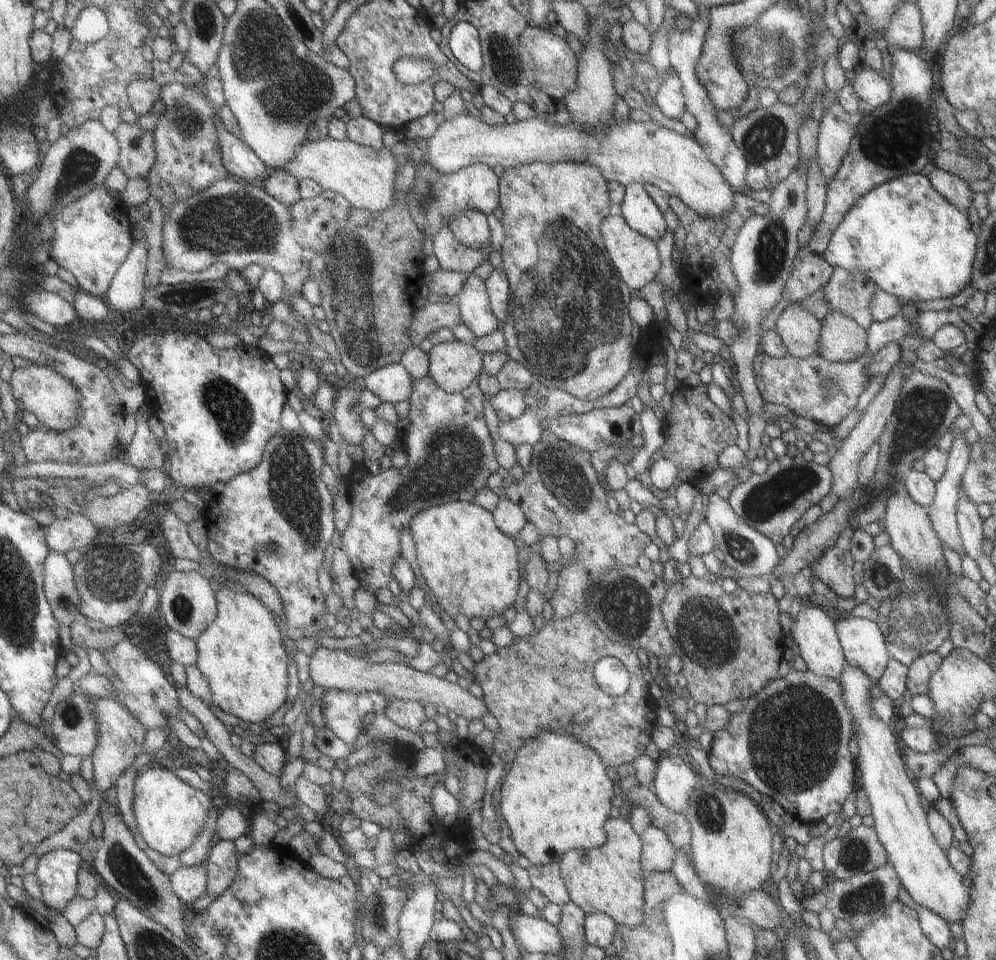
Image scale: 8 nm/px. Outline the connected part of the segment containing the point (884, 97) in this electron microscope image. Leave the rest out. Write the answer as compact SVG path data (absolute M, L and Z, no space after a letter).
M861 64L858 69L848 74L848 81L859 96L862 106L869 111L885 105L891 99L891 84L874 69Z

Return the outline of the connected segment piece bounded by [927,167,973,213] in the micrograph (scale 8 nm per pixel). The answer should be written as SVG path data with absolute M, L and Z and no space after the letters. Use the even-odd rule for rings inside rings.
M933 167L927 170L927 177L938 194L947 198L956 208L968 213L973 193L967 181L955 174Z

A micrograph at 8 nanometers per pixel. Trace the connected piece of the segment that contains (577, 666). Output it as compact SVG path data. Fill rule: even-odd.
M582 611L560 619L553 617L546 621L538 634L532 631L524 638L514 637L510 646L497 648L492 655L484 654L480 662L475 662L475 678L480 685L482 698L488 712L498 721L499 731L494 732L493 750L507 767L516 750L524 746L524 740L538 734L538 730L564 730L566 734L574 734L576 740L590 744L600 756L605 768L613 772L622 764L634 762L638 756L645 754L646 746L652 740L652 732L657 724L657 708L650 698L650 685L644 680L637 653L630 646L610 640L596 626L596 623ZM603 657L620 660L630 674L629 686L621 696L604 694L594 680L594 666Z

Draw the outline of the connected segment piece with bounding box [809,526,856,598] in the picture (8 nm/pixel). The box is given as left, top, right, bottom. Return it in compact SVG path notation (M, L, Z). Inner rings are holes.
M853 526L846 527L831 547L824 550L819 560L809 567L814 578L828 584L834 596L852 597L856 585L852 579L852 566L855 563L850 553L850 539L854 534Z

